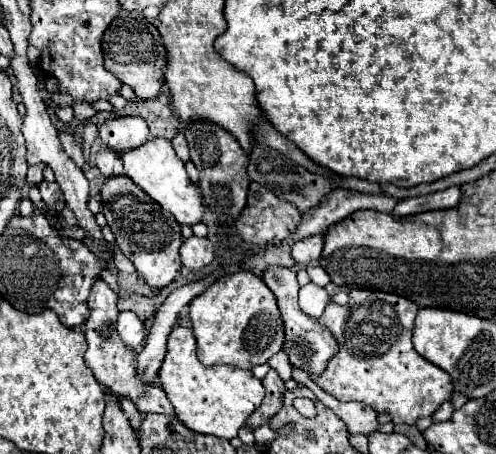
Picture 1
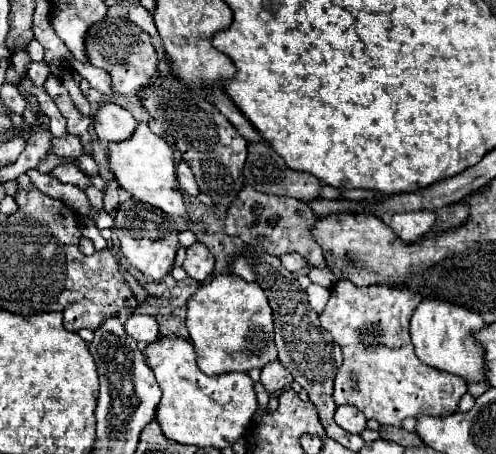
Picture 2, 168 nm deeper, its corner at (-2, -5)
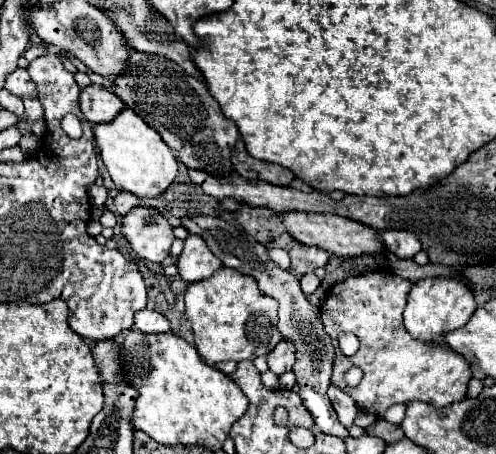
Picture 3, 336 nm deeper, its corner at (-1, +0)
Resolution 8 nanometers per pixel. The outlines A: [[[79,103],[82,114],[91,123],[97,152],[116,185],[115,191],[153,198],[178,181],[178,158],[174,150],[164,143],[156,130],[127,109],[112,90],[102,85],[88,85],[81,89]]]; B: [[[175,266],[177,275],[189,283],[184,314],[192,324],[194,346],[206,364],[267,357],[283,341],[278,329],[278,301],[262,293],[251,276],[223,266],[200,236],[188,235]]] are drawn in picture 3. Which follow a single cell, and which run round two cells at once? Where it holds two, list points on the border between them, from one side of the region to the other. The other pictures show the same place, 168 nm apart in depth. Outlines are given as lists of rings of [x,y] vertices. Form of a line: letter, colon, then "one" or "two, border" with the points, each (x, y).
A: two, border (125, 106), (108, 121), (91, 125)
B: two, border (222, 265), (208, 277), (189, 284)

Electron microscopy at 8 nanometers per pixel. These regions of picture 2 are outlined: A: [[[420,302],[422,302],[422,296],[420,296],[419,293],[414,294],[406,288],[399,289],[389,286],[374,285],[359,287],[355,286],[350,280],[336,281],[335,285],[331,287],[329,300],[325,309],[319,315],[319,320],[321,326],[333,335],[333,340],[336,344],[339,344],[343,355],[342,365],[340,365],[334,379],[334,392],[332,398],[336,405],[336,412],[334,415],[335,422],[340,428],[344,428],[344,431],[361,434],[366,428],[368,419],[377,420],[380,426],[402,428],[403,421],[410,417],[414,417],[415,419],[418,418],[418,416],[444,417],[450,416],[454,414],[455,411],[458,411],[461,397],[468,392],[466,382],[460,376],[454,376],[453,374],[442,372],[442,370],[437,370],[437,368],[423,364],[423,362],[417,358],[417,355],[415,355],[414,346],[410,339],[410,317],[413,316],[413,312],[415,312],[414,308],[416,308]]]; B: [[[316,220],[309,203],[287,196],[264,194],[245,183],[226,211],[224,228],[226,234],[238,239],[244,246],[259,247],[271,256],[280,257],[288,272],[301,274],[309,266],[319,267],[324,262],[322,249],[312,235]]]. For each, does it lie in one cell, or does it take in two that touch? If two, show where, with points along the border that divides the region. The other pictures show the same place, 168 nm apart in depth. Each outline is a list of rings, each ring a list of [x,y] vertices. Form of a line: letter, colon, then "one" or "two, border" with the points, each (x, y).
A: two, border (336, 406), (342, 404), (354, 405), (367, 419)
B: two, border (280, 257), (284, 253), (294, 251), (300, 254), (309, 265)

